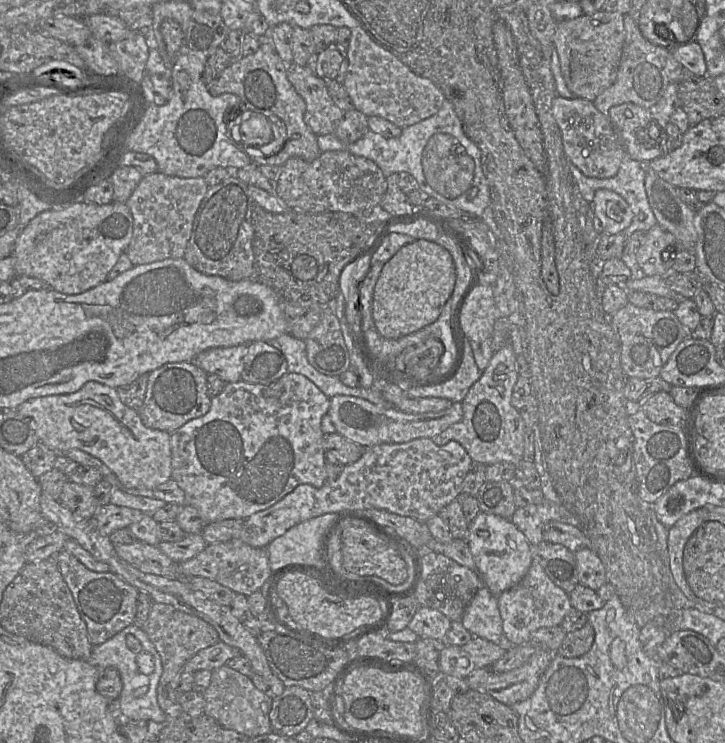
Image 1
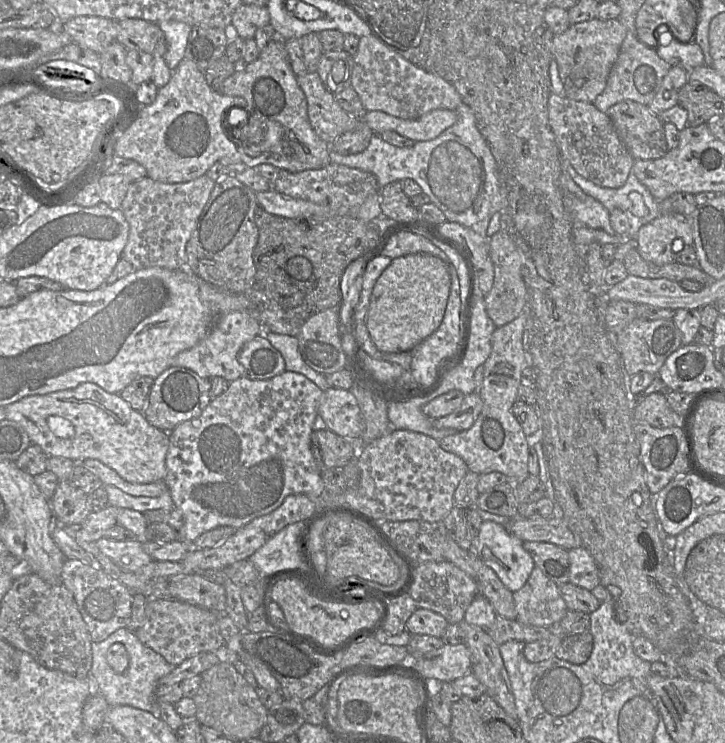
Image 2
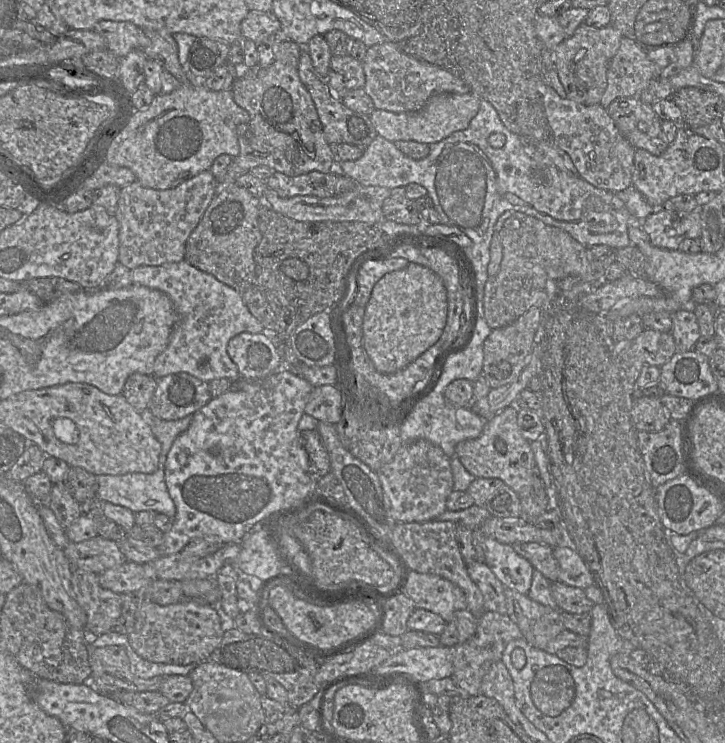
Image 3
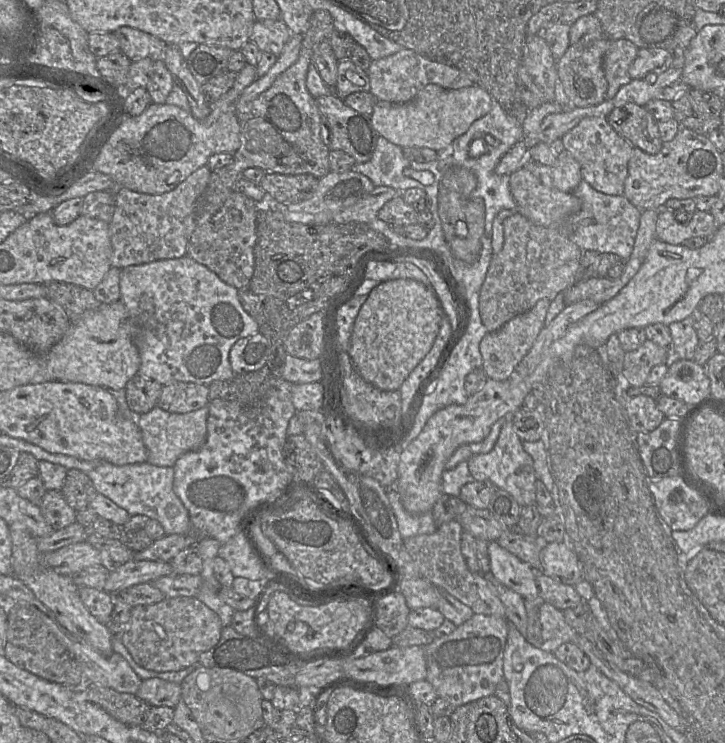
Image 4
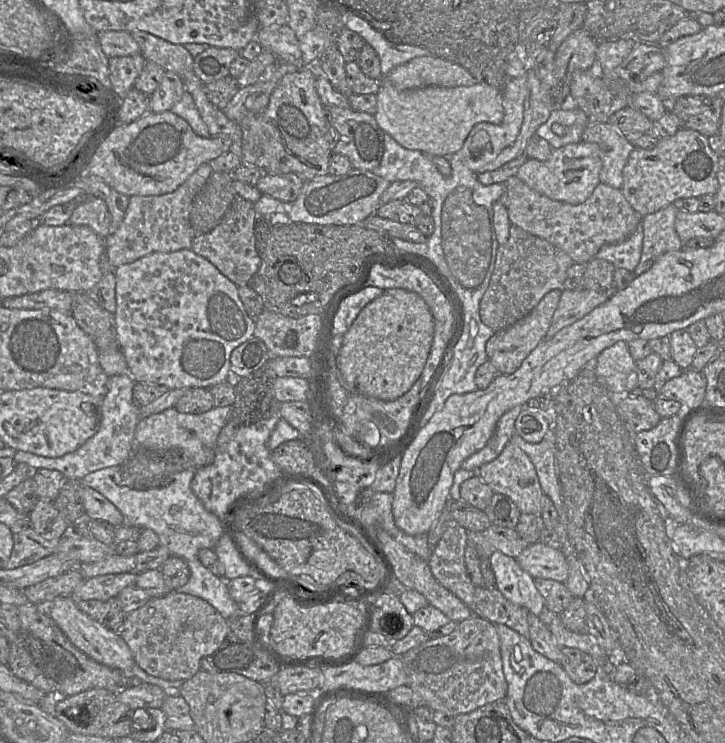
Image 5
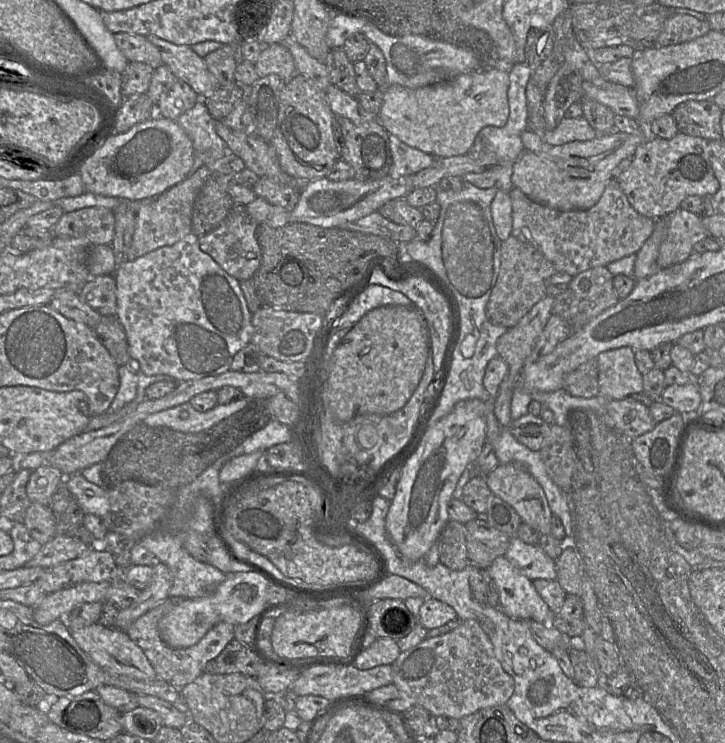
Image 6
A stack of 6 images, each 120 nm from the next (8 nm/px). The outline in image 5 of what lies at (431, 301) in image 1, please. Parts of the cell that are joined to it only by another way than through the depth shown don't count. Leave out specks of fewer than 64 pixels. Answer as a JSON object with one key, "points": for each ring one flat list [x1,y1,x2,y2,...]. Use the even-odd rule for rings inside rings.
{"points":[[390,288,369,302,344,334,337,356,340,383,349,392,392,401,405,394,421,375,434,338,434,319,415,292]]}

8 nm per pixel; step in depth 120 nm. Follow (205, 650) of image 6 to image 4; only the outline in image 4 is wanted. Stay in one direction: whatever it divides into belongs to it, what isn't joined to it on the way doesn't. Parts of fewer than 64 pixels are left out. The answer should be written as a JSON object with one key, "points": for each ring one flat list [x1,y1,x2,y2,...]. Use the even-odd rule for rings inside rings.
{"points":[[178,596,132,608,131,618,119,637,135,662,156,672,179,671,198,662,201,653,220,640,220,617,197,597]]}

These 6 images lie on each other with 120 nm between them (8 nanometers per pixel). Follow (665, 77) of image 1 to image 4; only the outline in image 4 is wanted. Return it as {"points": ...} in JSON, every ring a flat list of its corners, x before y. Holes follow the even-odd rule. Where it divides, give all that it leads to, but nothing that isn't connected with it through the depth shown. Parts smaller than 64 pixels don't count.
{"points":[[627,39,613,40,603,58,608,88,605,99,612,99,620,87,629,83,629,67,638,54,638,47]]}

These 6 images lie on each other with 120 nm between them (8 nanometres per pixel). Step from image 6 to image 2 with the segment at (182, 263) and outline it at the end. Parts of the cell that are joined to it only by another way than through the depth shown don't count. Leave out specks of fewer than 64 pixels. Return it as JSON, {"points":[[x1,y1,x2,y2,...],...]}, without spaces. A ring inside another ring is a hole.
{"points":[[232,311,222,315,214,324,208,335,195,346,180,352,172,360,170,366,190,369,202,378,222,377,232,382,244,373,244,367,238,361,238,353,250,340,261,334,262,324,255,315,248,311]]}

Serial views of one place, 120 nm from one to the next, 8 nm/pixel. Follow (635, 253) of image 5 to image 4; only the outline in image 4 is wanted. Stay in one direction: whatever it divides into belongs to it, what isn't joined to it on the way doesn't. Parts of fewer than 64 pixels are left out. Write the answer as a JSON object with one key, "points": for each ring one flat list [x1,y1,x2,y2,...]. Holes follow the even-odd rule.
{"points":[[584,179,573,194,581,200,581,210,573,215,563,230,559,230,575,242,583,251,613,253,626,262,633,251,640,225,642,210,634,206,624,195,608,195,595,190]]}

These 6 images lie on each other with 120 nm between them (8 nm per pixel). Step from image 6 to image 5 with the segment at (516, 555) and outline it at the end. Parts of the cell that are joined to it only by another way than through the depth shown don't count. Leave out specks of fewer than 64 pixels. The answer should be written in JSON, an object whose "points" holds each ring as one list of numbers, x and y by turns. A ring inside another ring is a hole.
{"points":[[540,541,528,545,515,560,534,579,551,579,564,583,568,578,568,563,563,551]]}

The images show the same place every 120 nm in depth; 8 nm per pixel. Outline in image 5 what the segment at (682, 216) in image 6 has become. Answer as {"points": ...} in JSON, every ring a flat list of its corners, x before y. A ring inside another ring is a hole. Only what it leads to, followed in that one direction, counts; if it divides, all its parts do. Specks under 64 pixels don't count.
{"points":[[671,204,642,218,642,252,640,261,632,272,634,276,649,270,657,258,664,253,684,247,675,230,677,212,678,209]]}

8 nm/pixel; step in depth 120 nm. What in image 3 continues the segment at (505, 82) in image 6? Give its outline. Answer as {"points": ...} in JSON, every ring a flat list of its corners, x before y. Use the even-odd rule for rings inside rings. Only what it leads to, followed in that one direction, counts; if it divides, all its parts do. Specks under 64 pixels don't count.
{"points":[[436,93,419,111,395,113,375,108,370,119,377,134,391,142,405,140,433,144,453,132,465,130,478,113,480,104,481,99,474,93]]}

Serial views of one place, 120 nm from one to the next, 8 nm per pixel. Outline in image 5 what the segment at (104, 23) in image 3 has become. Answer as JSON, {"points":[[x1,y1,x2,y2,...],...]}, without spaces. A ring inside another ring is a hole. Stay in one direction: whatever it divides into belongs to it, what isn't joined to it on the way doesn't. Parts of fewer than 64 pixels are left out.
{"points":[[145,31,130,32,140,48,140,54,147,60,171,71,184,80,200,80,194,73,194,57,181,44,173,44]]}

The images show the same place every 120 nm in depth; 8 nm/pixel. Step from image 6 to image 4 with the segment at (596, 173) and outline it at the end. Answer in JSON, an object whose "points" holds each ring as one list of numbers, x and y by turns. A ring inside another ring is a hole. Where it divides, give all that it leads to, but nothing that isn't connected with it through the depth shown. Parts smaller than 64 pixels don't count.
{"points":[[565,149,559,152,557,163,553,166,546,166,531,161,528,165,526,165,526,167,528,167,529,170,532,171,532,173,538,177,545,185,566,193,573,193,583,179,580,164]]}

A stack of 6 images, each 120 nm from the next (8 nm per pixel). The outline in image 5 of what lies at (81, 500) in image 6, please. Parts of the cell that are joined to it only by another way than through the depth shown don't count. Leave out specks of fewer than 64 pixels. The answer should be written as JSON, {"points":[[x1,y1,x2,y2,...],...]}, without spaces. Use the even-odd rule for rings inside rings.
{"points":[[81,485,80,495,85,514,92,520,104,520,114,527,121,526,125,523,124,516,119,509,98,491,88,486]]}

